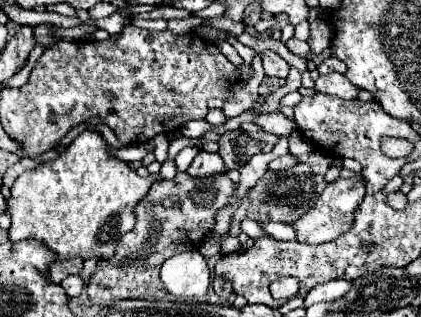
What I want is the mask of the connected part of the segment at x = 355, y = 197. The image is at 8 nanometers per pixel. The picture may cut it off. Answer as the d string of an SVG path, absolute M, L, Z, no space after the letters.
M339 177L335 183L329 183L323 191L323 195L317 199L317 203L301 217L297 219L295 233L297 241L301 243L325 243L335 237L339 237L343 231L347 231L353 223L353 213L357 211L361 199L365 197L365 185L361 179L343 179Z

